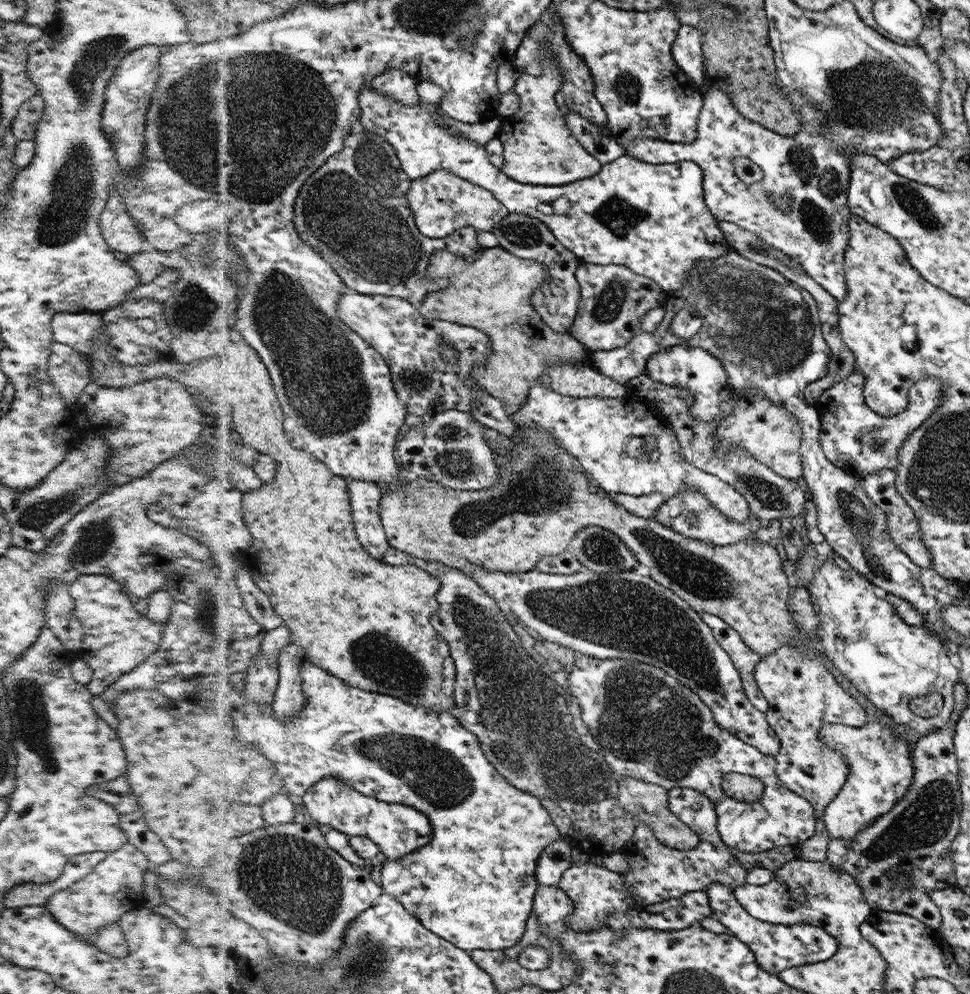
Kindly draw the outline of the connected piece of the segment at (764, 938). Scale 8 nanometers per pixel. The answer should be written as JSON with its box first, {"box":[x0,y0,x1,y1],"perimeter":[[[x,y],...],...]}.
{"box":[704,882,838,976],"perimeter":[[[711,882],[704,891],[709,900],[712,917],[723,924],[728,933],[737,935],[742,942],[745,942],[746,946],[749,946],[756,955],[756,962],[760,964],[761,969],[770,974],[779,976],[789,974],[797,966],[825,961],[838,950],[837,939],[819,926],[803,922],[794,926],[786,926],[785,924],[764,922],[762,919],[750,916],[736,900],[730,885]]]}

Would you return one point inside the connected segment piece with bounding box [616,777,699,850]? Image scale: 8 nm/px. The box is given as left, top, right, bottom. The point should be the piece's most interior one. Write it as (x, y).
(647, 802)

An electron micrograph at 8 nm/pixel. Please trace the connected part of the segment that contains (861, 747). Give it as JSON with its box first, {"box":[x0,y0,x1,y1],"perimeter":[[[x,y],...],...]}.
{"box":[819,722,913,840],"perimeter":[[[868,722],[862,728],[842,724],[826,724],[819,730],[819,738],[846,762],[849,762],[849,776],[841,792],[830,801],[824,812],[824,821],[830,840],[851,839],[871,825],[881,814],[886,814],[905,797],[913,781],[913,747],[906,745],[906,734],[898,732],[892,724]]]}

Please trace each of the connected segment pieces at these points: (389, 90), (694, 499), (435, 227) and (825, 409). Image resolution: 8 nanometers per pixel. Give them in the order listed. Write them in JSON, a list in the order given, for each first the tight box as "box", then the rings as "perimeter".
[{"box":[373,68,421,106],"perimeter":[[[389,68],[387,73],[373,80],[373,85],[381,93],[398,99],[398,102],[406,106],[419,106],[421,103],[418,81],[405,70]]]},{"box":[651,487,760,546],"perimeter":[[[690,487],[664,501],[662,506],[654,512],[651,519],[664,526],[669,526],[669,528],[679,532],[682,536],[711,542],[716,546],[732,545],[754,537],[756,530],[760,528],[759,518],[754,516],[752,512],[750,512],[747,521],[743,523],[735,521],[727,517],[726,514],[718,511],[706,498],[704,493],[701,493],[698,489],[691,489]]]},{"box":[408,170,510,239],"perimeter":[[[436,170],[426,178],[416,179],[408,192],[408,201],[415,210],[417,225],[422,234],[434,239],[450,237],[465,226],[472,226],[477,232],[490,232],[510,213],[489,190],[467,182],[448,170]]]},{"box":[812,370,943,477],"perimeter":[[[854,370],[845,380],[824,391],[812,404],[812,407],[821,415],[820,441],[825,457],[834,466],[841,468],[846,471],[846,474],[853,477],[857,474],[872,474],[883,468],[896,469],[899,465],[900,450],[907,439],[941,406],[943,398],[942,382],[936,380],[936,377],[924,377],[923,379],[910,388],[907,409],[889,417],[879,415],[865,402],[866,379],[860,371]]]}]

